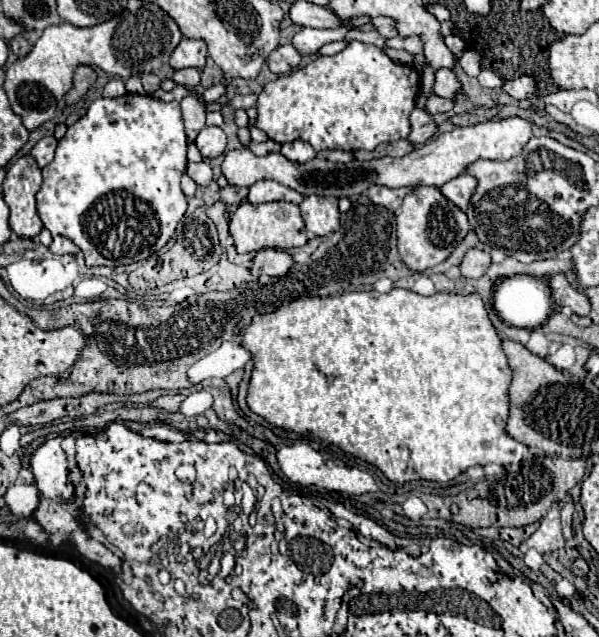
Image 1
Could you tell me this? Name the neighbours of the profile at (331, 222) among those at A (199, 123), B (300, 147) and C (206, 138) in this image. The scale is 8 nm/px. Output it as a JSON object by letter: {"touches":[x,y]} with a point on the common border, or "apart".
{"A":"apart","B":"apart","C":"apart"}

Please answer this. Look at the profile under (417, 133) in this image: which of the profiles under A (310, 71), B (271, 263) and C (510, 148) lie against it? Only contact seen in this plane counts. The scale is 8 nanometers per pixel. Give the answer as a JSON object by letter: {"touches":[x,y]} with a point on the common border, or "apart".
{"A":{"touches":[410,123]},"B":"apart","C":{"touches":[424,142]}}

